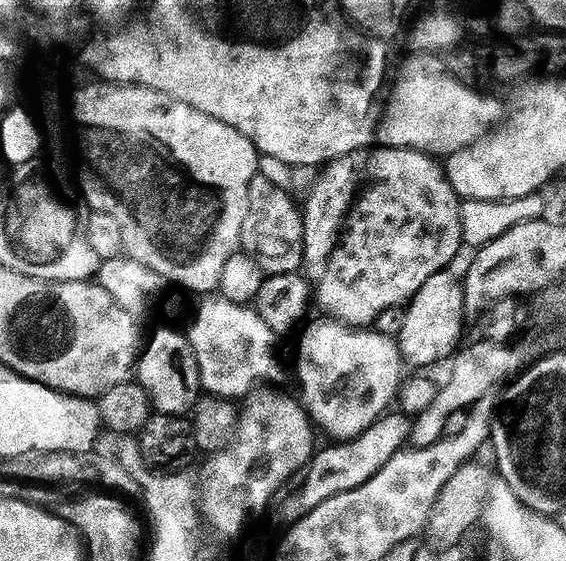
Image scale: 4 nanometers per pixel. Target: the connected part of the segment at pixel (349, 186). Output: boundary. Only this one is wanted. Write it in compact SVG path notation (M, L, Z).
M369 148L362 152L351 152L334 158L319 169L320 177L312 184L308 197L302 200L304 217L304 266L303 275L307 276L314 293L315 307L320 307L325 317L338 320L350 328L372 326L376 319L387 308L395 304L407 305L423 288L429 287L431 276L439 277L444 267L459 254L464 244L462 214L460 213L461 197L457 196L445 165L431 152L419 152L413 148Z

